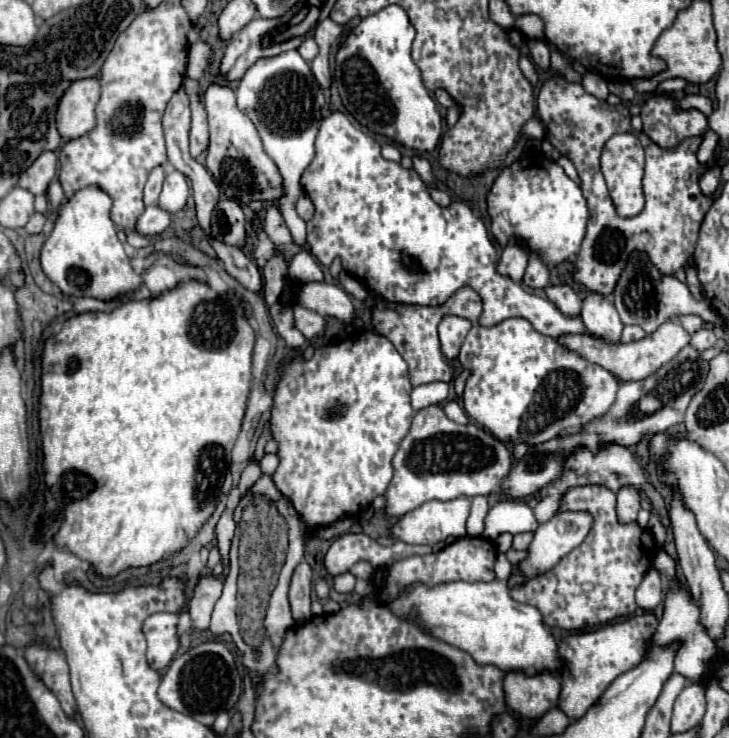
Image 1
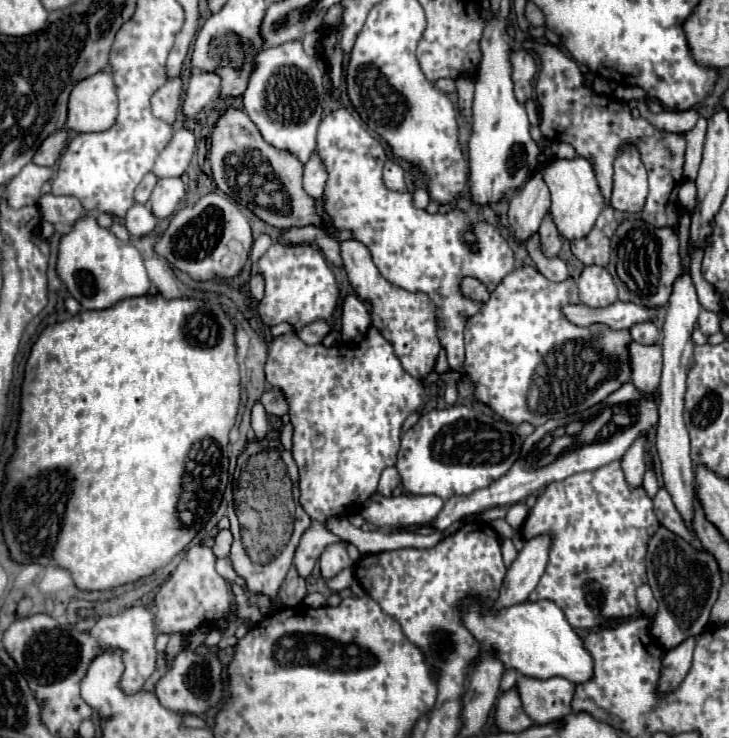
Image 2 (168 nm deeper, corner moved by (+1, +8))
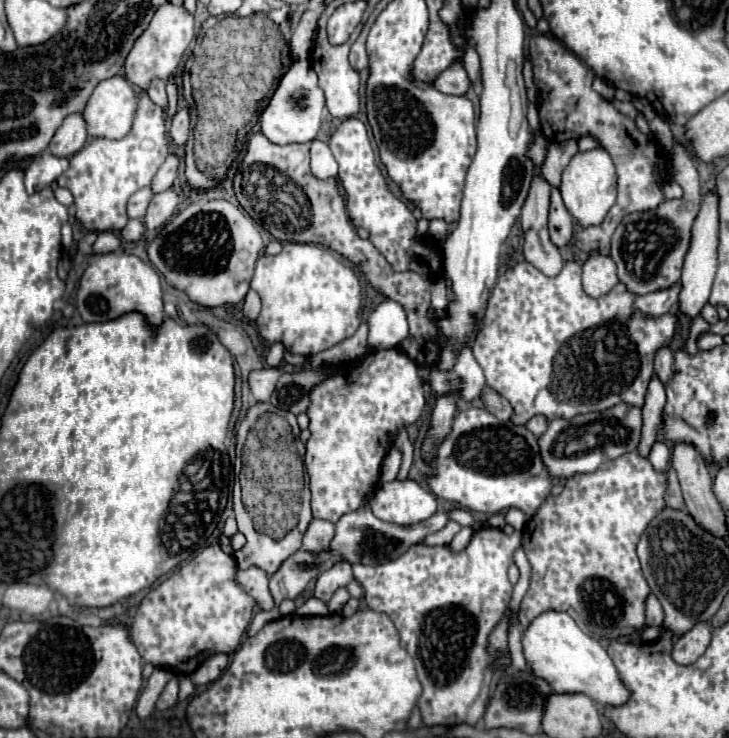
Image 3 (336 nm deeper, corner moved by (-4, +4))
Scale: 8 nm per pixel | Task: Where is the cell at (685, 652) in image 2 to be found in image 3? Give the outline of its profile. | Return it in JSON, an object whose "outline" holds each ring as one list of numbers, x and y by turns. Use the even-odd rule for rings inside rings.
{"outline":[[698,622,698,626,694,626,694,630,688,630,686,634,676,638,672,658,678,664,696,662,704,654,706,646,710,644,710,638,712,638,710,624,708,622]]}

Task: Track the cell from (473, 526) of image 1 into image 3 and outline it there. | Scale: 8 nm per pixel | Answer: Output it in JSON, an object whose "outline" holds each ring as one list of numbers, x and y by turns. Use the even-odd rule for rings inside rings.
{"outline":[[508,510,506,512,506,522,510,524,510,526,514,526,514,530,522,530,524,528,524,524,526,524,526,514,522,514,520,510]]}

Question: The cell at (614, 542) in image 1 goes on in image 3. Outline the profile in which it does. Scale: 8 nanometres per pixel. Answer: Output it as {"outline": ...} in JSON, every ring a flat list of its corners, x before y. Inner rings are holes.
{"outline":[[632,450,630,454,624,454,618,460,602,462,602,466,594,474,576,474,566,482,562,494,550,496,540,506,540,510,524,526,522,536,522,548,532,566,530,588,522,600,518,616,522,630,526,630,526,626,546,610,570,614,578,622,580,630,596,640,616,640,620,636,626,636,630,630,644,628,644,610,650,586,642,576,640,562,636,556,636,544,648,522,664,508,666,484,666,472,654,470,648,458,642,458,638,450],[606,590,614,590,622,608,610,608,606,604]]}

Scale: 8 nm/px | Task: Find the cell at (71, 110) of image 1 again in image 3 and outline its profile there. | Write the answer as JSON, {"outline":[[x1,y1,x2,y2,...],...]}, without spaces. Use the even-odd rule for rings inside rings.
{"outline":[[114,76,100,82,84,108,88,134,92,138,108,140,124,138,130,132,136,108,136,90,124,76]]}

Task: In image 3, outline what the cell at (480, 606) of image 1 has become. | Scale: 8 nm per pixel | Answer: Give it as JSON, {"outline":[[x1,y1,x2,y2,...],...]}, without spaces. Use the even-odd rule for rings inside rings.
{"outline":[[548,610,532,620,530,628,524,632,524,656,532,666,532,672,544,678,556,694,586,694,598,706,622,706,630,700,630,690,618,676,618,670,608,656,608,652,584,634,572,616,566,612]]}

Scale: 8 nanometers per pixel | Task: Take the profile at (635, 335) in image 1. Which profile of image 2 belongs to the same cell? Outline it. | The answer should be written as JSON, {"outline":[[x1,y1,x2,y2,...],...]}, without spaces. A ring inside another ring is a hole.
{"outline":[[637,322,637,326,629,328,629,334,635,342,643,342,643,344,653,344,661,340,661,332,655,328,655,324,649,322]]}

